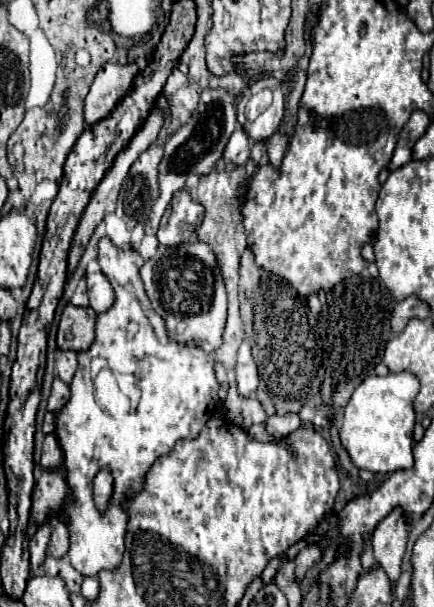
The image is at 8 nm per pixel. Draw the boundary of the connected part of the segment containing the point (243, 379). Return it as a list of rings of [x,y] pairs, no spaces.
[[[244,339],[244,343],[238,349],[238,359],[236,359],[236,383],[238,391],[242,397],[254,395],[258,387],[258,367],[254,363],[254,357],[250,353],[250,343]]]

